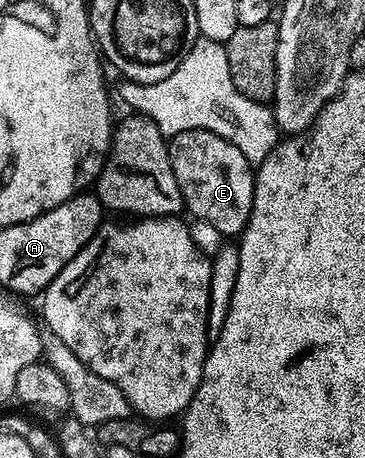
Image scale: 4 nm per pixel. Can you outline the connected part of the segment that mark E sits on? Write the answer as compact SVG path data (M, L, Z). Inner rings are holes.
M187 129L168 141L168 154L174 167L174 179L182 191L184 209L200 221L217 229L224 239L236 239L250 219L254 199L254 167L226 139L208 129Z

